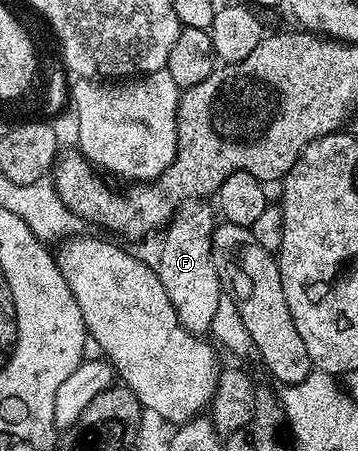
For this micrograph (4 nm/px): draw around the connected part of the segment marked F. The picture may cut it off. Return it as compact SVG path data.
M192 200L183 203L175 211L175 217L161 238L163 247L158 267L159 279L161 284L165 284L165 292L169 292L177 320L181 320L186 330L200 336L206 335L211 329L221 293L219 278L210 258L210 242L217 225L217 214L207 205L206 201Z

